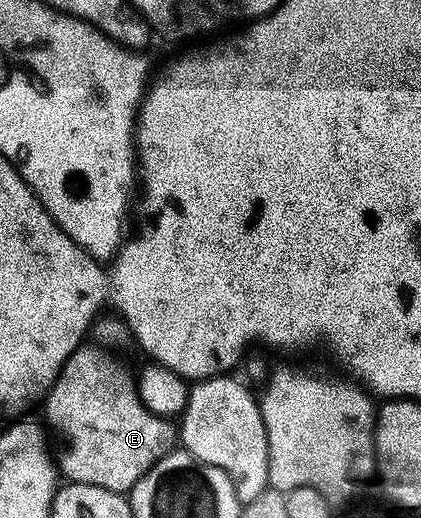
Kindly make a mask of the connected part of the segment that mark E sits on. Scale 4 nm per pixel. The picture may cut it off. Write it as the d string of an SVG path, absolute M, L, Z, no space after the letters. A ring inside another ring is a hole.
M82 345L75 348L71 357L67 357L67 361L61 366L56 381L43 396L43 404L45 403L43 423L55 444L56 466L68 482L95 485L115 494L125 495L133 490L137 482L165 454L178 446L179 431L168 418L156 415L145 408L137 393L134 372L129 372L113 356L116 354L108 346L92 346Z

